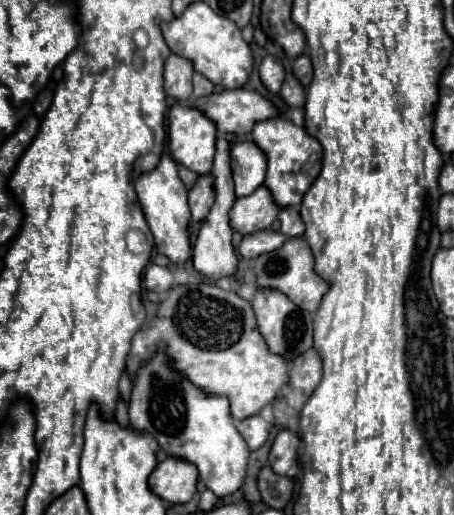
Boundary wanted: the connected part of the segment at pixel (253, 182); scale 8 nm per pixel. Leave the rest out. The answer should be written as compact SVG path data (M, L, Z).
M239 141L231 149L231 171L237 197L253 193L265 181L265 153L253 141Z

